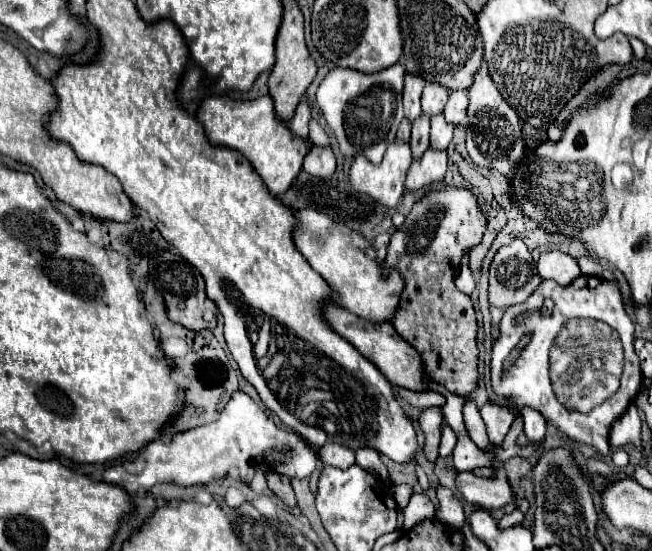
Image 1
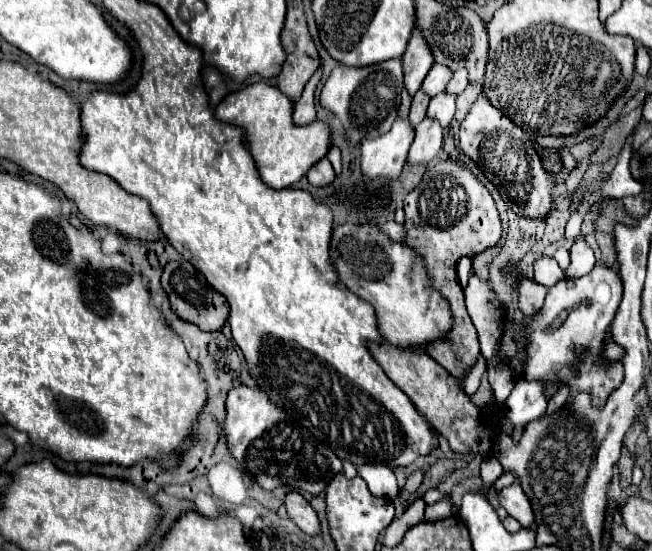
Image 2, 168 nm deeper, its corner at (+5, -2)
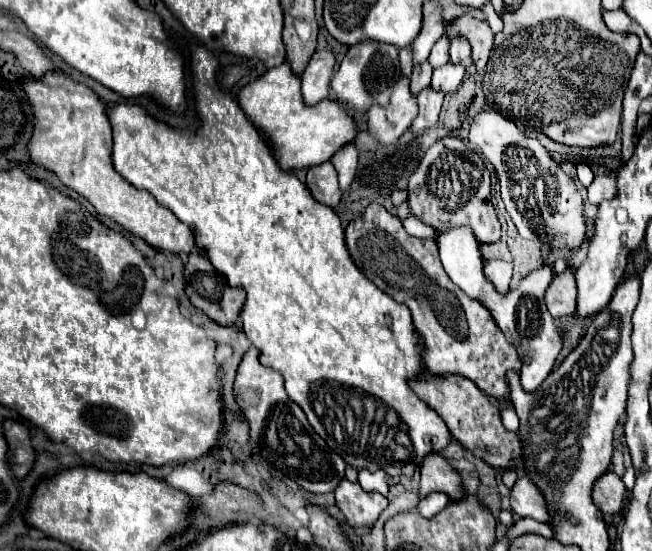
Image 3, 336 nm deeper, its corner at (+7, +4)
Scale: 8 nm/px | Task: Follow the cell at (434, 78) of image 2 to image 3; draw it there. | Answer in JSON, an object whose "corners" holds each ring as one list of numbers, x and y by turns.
{"corners":[[442,36,442,38,436,42,436,46,432,48,430,58,428,58,428,64,432,66,432,70,436,70,436,68,448,64,448,60,450,60,450,56,448,56,448,38]]}

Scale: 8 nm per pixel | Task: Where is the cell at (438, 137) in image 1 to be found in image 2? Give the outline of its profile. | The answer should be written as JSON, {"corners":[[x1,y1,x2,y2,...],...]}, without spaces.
{"corners":[[440,92,438,96,430,98,428,116,438,120,442,124,442,128,448,128,452,122,452,116,454,116,454,108,456,108,456,94]]}

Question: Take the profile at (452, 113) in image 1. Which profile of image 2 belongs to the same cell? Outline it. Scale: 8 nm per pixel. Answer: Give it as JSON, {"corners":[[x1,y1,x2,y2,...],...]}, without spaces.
{"corners":[[454,70,454,72,452,72,452,78,450,78,450,82,448,82,446,88,448,88,448,92,452,90,454,94,460,94,460,92,468,86,468,82,470,82,470,80,468,80,468,72,466,72,466,70]]}

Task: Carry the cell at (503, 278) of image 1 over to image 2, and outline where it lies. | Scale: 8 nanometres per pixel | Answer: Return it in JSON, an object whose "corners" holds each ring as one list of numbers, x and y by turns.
{"corners":[[516,276,516,286,518,286,518,308,526,316,536,316,544,304,548,288,536,284,534,280,522,280,518,276]]}

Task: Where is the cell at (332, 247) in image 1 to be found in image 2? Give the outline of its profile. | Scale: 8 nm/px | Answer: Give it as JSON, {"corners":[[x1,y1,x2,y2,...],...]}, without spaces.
{"corners":[[348,222,344,226,334,228,332,242,330,242,330,254,338,268,340,280,354,294,358,294,362,300,370,302,376,308,380,332,390,344,398,348,426,348,426,344,440,340,452,328,450,304,446,304,440,292,430,284,430,276,422,260,418,260,416,248,410,248,406,242,390,240,388,234,384,234,378,224,350,224]]}

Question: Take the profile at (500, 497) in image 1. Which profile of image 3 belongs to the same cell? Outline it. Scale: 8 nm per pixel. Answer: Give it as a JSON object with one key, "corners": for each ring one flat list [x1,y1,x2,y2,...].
{"corners":[[520,476,514,484,514,488,510,490,510,502,512,502,512,512,518,514,520,518,534,518,540,522,550,522,546,506,544,506,544,496,540,494,540,490,536,490,536,486,532,486,532,482,528,482,528,478]]}

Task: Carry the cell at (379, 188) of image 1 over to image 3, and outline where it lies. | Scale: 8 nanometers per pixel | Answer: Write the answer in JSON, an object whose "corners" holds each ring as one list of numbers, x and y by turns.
{"corners":[[400,78,392,88,390,106,368,110,368,132,380,146,390,146,412,126,416,114,416,98,410,94,408,78]]}

